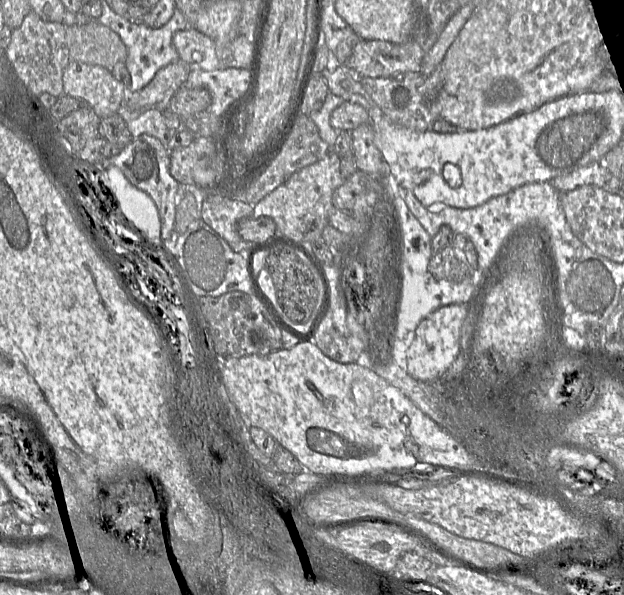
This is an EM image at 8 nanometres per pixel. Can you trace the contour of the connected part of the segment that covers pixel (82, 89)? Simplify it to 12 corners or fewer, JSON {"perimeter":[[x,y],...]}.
{"perimeter":[[70,61],[63,94],[99,118],[118,112],[126,87],[109,69]]}

